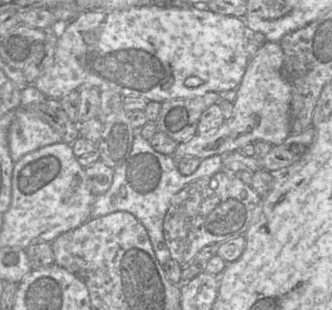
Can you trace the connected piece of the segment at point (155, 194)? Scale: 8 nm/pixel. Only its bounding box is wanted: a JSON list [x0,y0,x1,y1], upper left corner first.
[91,132,223,265]

